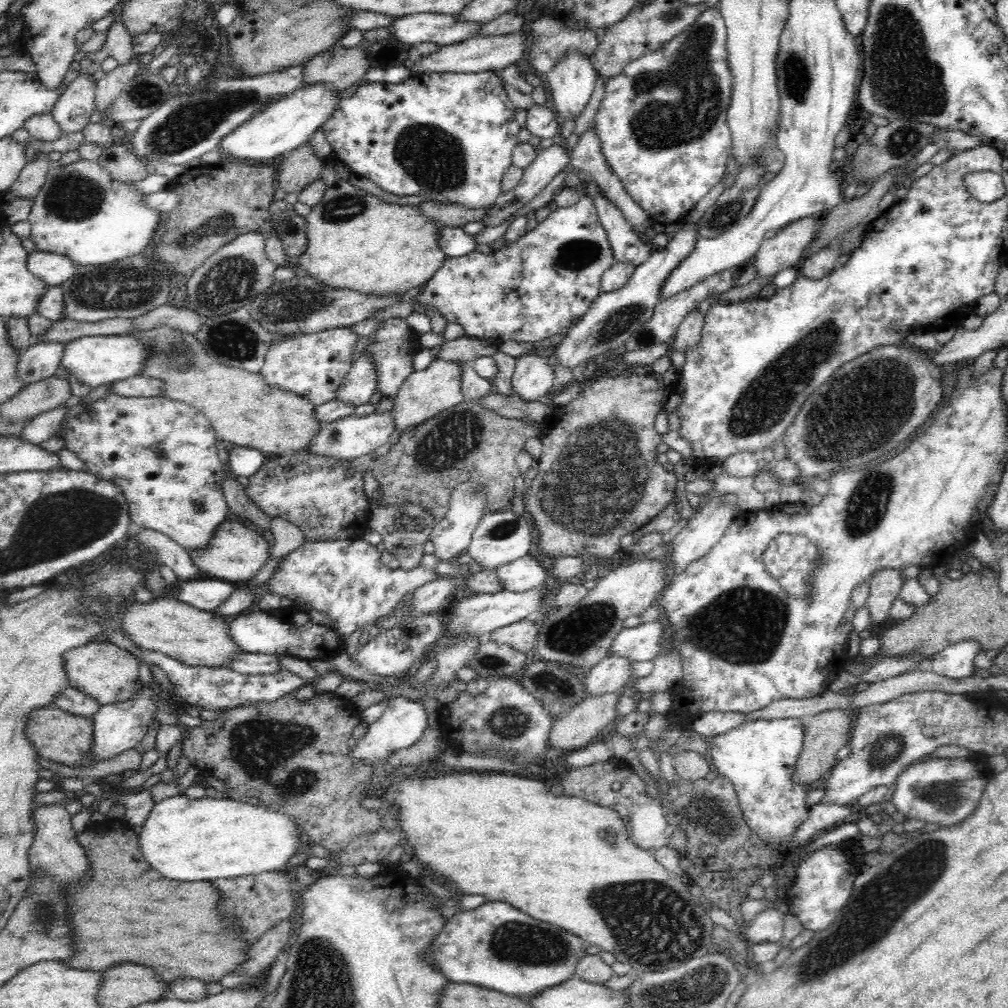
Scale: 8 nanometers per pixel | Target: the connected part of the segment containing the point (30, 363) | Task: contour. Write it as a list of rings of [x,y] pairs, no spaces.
[[[62,342],[31,344],[20,353],[16,364],[17,376],[25,386],[52,377],[58,370],[62,349]]]

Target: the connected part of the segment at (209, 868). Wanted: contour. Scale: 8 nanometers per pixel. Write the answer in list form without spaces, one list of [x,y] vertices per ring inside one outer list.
[[[185,794],[154,803],[137,834],[144,859],[168,881],[182,884],[234,879],[264,872],[280,872],[280,866],[300,846],[294,819],[274,809],[256,808],[229,799],[190,799]]]

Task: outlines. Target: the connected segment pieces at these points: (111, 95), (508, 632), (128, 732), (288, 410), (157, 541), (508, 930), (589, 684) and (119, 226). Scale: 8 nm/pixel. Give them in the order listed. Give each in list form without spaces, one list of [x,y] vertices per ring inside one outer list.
[[[134,55],[129,62],[126,62],[124,65],[118,65],[95,82],[95,103],[100,110],[100,116],[103,110],[112,104],[112,101],[120,90],[139,74],[138,71],[142,70],[142,66],[144,67],[144,65]]]
[[[538,617],[526,618],[494,629],[488,639],[511,646],[516,652],[531,654],[534,643],[537,642],[538,626]]]
[[[143,685],[142,690],[136,696],[132,696],[132,700],[101,706],[91,716],[93,720],[93,740],[92,752],[88,754],[88,764],[110,760],[110,758],[122,754],[125,750],[134,749],[134,746],[142,740],[149,723],[154,720],[152,713],[158,712],[154,707],[152,695],[158,696],[159,693],[164,699],[169,699],[158,686],[155,687],[152,691],[152,689],[148,689],[146,685]]]
[[[161,324],[147,329],[136,327],[130,329],[125,335],[142,339],[150,347],[148,362],[137,374],[164,381],[165,386],[161,396],[194,407],[210,422],[217,439],[228,447],[242,446],[256,451],[265,451],[270,457],[290,455],[306,451],[311,446],[310,440],[323,427],[315,418],[315,406],[309,401],[294,395],[294,392],[271,387],[261,374],[252,374],[243,368],[231,367],[212,358],[194,334],[182,332],[178,327]]]
[[[148,529],[137,530],[137,534],[137,540],[148,545],[150,551],[156,552],[162,564],[175,572],[179,582],[202,577],[197,565],[193,564],[192,557],[187,555],[187,550],[170,537]]]
[[[494,902],[484,904],[470,912],[454,914],[446,921],[446,927],[442,928],[441,934],[437,936],[432,946],[428,946],[426,953],[434,961],[434,967],[440,969],[450,983],[473,984],[504,995],[533,999],[534,996],[542,994],[546,988],[558,986],[574,976],[576,964],[586,955],[583,951],[584,944],[581,938],[566,933],[564,929],[536,922],[534,918],[520,914],[520,910],[514,910],[502,902]]]
[[[608,656],[597,663],[588,674],[581,677],[583,689],[589,696],[614,694],[625,682],[632,680],[630,676],[632,662],[625,658]]]
[[[89,158],[64,167],[52,162],[27,217],[29,237],[36,250],[67,256],[76,267],[110,264],[141,254],[140,250],[152,240],[154,228],[161,226],[158,213],[141,204],[141,194],[118,182]]]

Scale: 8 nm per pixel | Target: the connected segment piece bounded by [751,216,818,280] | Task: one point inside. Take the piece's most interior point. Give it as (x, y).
(782, 251)

